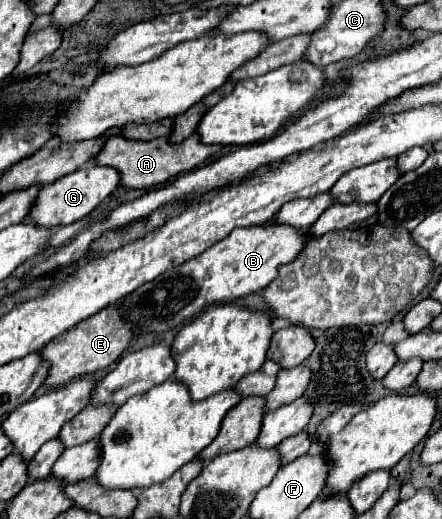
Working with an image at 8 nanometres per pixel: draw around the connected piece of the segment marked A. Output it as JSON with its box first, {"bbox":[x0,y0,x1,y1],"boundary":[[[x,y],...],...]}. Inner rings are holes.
{"bbox":[95,132,223,188],"boundary":[[[197,132],[191,134],[187,140],[183,140],[179,144],[173,144],[169,140],[169,136],[149,140],[149,142],[129,140],[125,136],[113,136],[113,138],[107,140],[107,144],[103,146],[103,150],[95,158],[95,162],[117,168],[121,172],[121,186],[149,188],[149,186],[157,186],[161,182],[167,182],[169,178],[179,176],[179,174],[183,174],[187,170],[193,170],[195,166],[199,166],[207,158],[221,152],[221,148],[223,148],[221,144],[201,144]]]}

